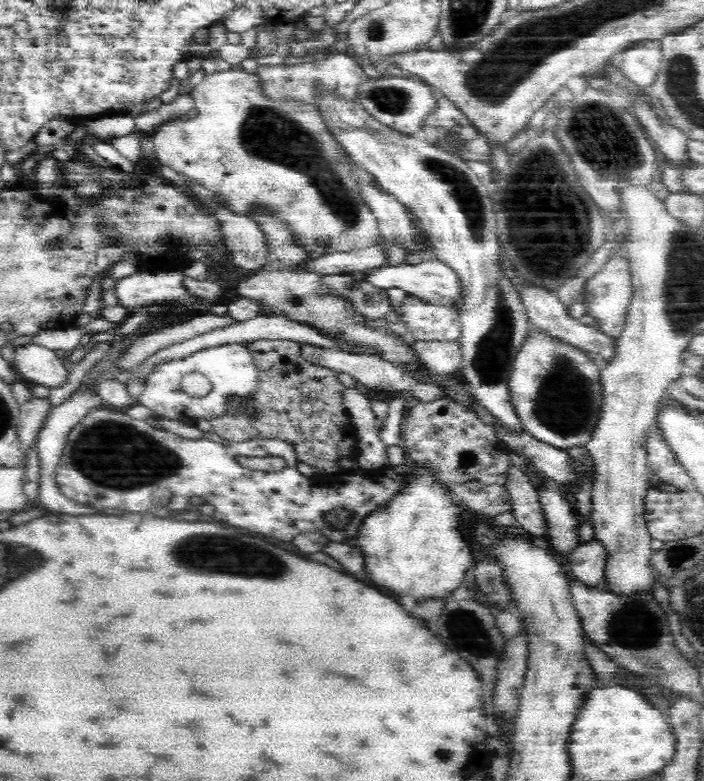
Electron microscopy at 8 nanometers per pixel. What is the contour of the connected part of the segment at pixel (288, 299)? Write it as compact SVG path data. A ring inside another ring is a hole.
M252 200L244 215L250 217L264 235L266 258L260 270L239 283L237 292L241 297L258 303L265 312L270 311L270 314L280 315L316 330L316 333L332 339L336 346L340 345L342 350L358 353L361 358L378 357L382 361L392 363L420 383L436 385L440 389L438 399L446 399L475 413L474 396L458 372L431 372L407 337L396 336L384 328L374 328L370 324L370 319L374 318L364 316L354 302L324 284L324 275L327 274L315 269L315 255L299 242L300 236L292 232L288 222L275 210L267 206L255 206L255 202L256 200ZM346 345L348 348L345 348Z

